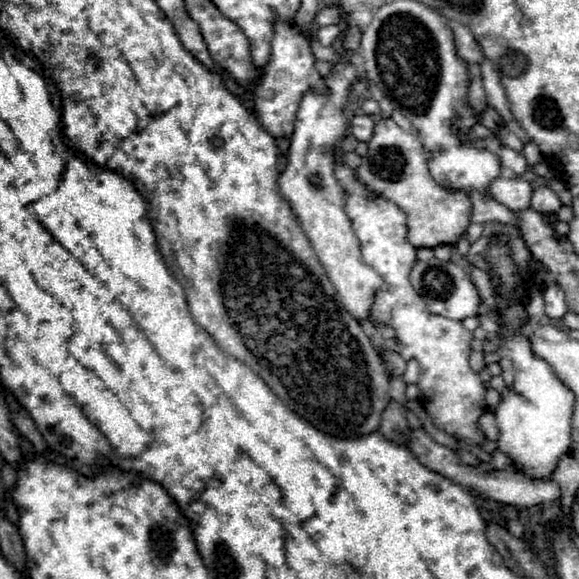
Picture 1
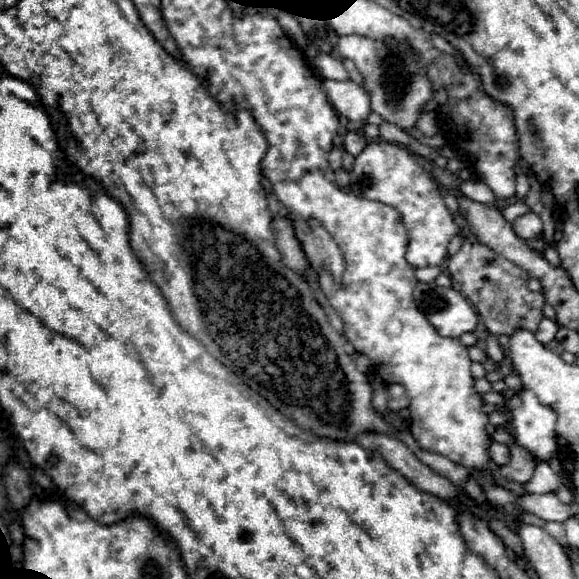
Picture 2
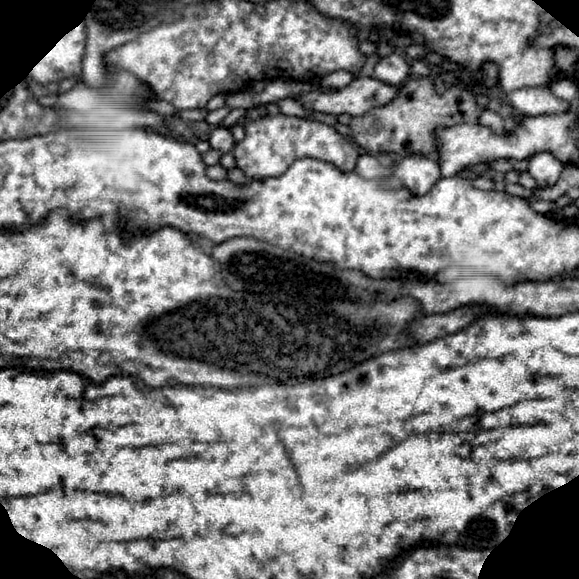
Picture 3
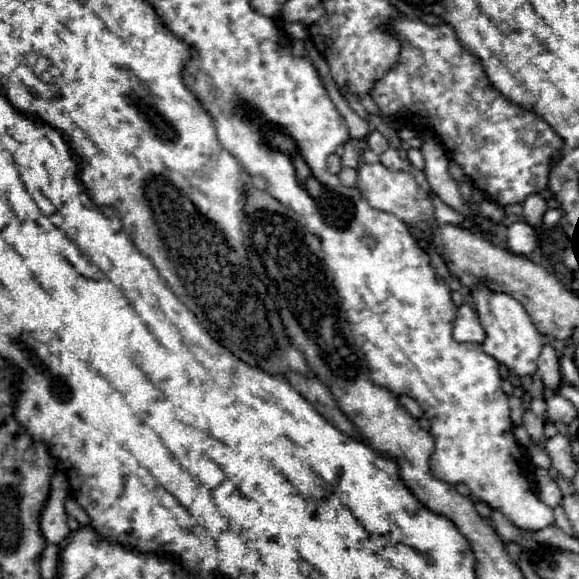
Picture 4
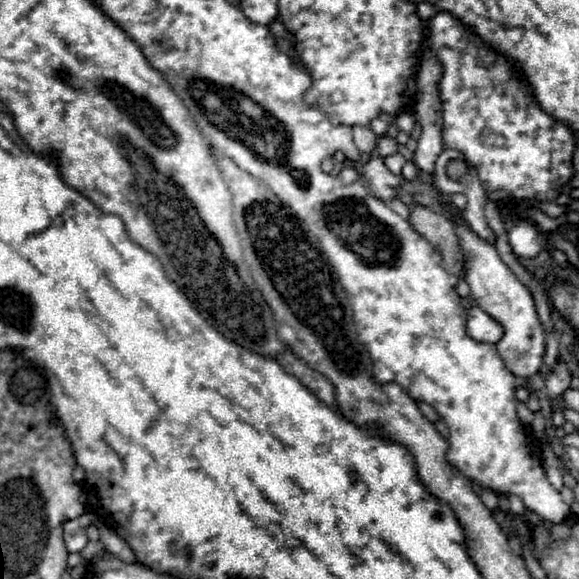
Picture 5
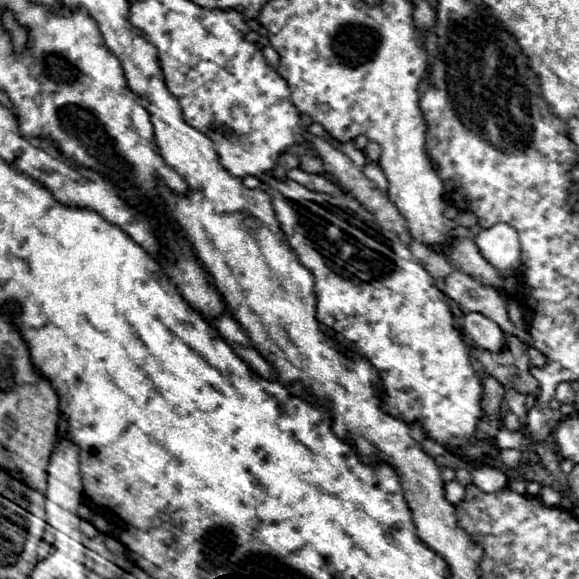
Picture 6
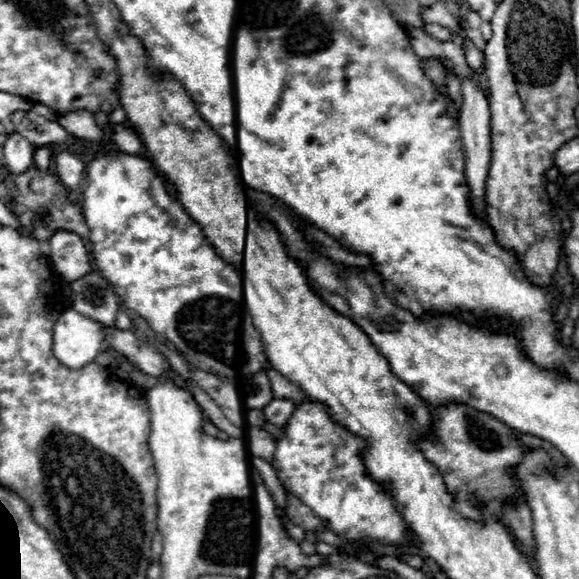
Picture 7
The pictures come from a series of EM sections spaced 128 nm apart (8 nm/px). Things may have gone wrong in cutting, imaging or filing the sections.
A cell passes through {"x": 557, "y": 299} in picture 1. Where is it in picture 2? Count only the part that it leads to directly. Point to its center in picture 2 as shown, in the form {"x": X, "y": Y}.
{"x": 546, "y": 333}

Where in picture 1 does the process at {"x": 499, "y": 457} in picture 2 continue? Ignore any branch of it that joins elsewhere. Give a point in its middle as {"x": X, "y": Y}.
{"x": 487, "y": 422}

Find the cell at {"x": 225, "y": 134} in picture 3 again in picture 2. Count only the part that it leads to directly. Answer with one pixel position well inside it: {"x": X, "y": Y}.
{"x": 355, "y": 142}

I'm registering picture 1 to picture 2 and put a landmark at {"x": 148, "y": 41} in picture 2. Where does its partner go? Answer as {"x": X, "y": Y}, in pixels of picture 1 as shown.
{"x": 162, "y": 22}

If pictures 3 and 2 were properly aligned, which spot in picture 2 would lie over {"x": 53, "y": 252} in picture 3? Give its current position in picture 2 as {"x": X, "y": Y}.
{"x": 171, "y": 82}

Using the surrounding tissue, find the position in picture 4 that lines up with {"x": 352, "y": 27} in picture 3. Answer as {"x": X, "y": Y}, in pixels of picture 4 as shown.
{"x": 534, "y": 174}

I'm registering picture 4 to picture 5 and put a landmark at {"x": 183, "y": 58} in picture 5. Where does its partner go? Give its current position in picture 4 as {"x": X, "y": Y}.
{"x": 185, "y": 54}

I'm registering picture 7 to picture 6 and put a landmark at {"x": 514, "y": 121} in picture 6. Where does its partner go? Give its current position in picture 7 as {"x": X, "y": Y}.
{"x": 68, "y": 472}

